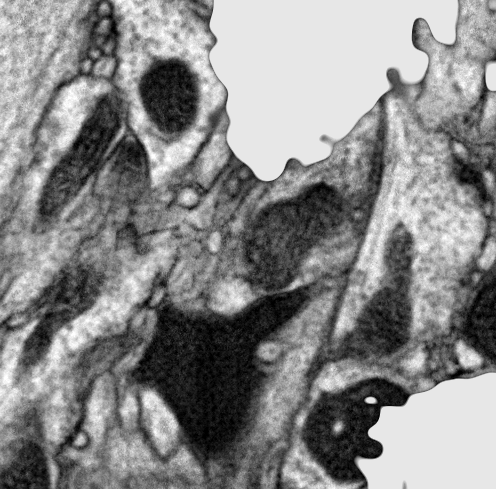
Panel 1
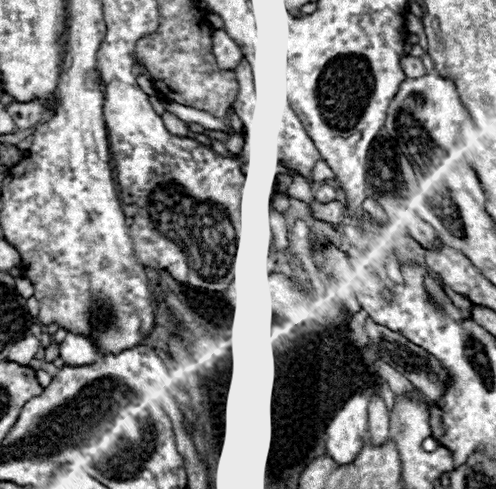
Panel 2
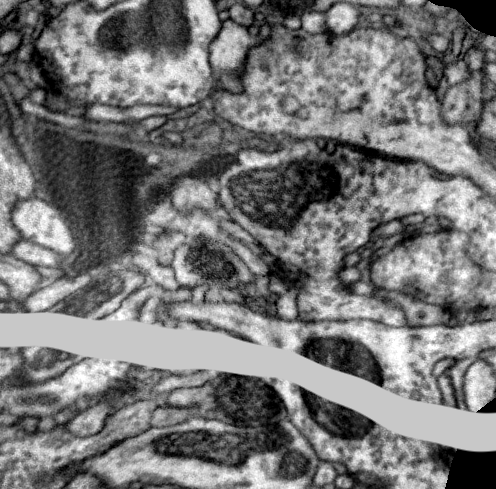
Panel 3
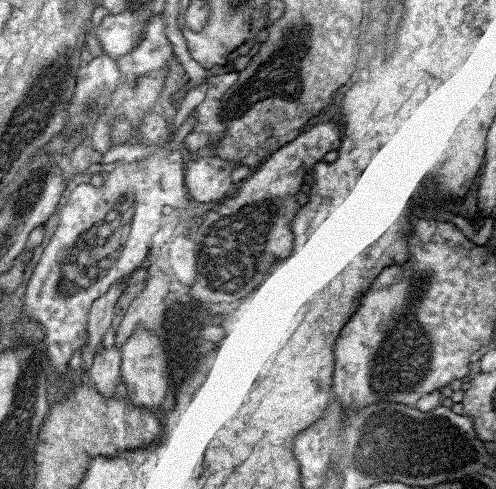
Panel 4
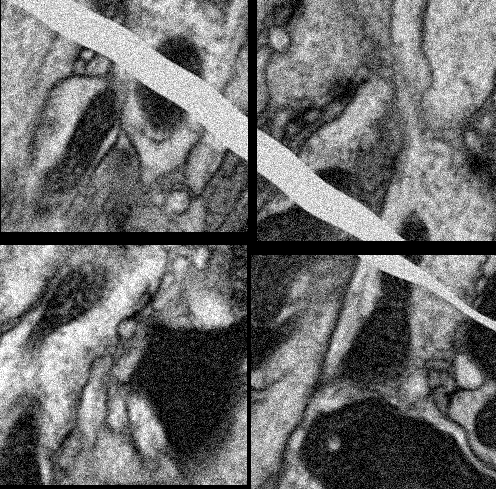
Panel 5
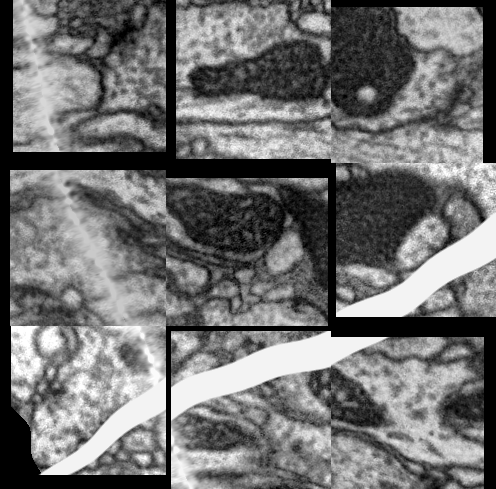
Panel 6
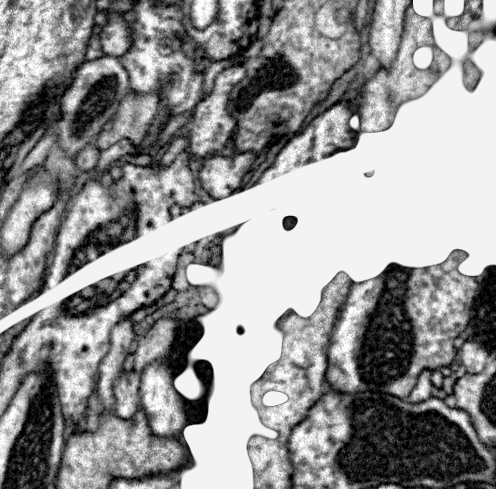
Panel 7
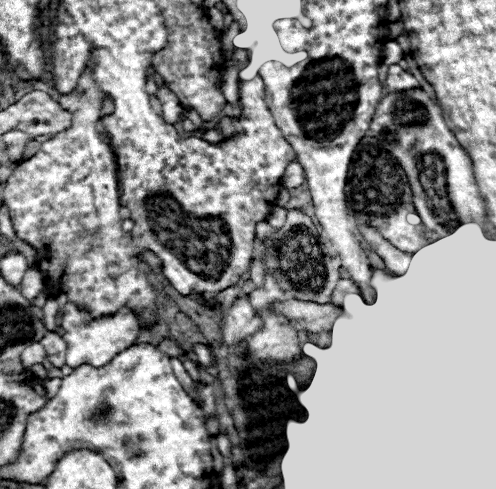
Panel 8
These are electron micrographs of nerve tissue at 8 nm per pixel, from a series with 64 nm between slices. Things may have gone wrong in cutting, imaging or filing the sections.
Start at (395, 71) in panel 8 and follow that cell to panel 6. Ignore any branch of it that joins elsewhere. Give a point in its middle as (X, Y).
(133, 440)

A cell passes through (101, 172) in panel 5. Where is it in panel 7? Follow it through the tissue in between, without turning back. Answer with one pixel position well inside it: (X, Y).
(137, 111)

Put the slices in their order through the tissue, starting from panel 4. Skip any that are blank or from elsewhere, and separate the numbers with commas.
4, 7, 6, 5, 1, 2, 3, 8

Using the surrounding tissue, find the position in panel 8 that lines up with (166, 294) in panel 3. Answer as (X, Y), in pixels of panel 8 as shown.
(352, 285)

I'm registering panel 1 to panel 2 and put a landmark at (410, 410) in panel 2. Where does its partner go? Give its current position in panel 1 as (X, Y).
(99, 405)

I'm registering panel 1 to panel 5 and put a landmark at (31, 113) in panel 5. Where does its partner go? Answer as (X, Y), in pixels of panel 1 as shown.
(38, 112)

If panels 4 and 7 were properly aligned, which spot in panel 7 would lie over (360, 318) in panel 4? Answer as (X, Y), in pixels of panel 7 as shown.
(348, 316)

